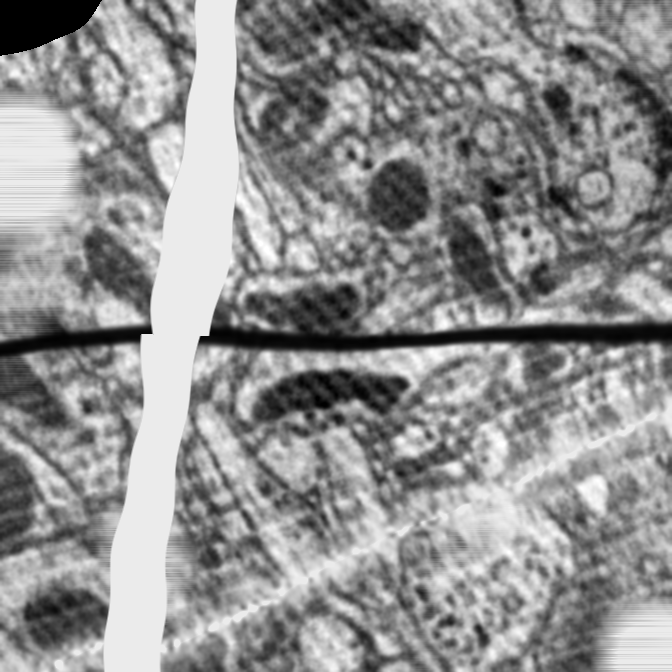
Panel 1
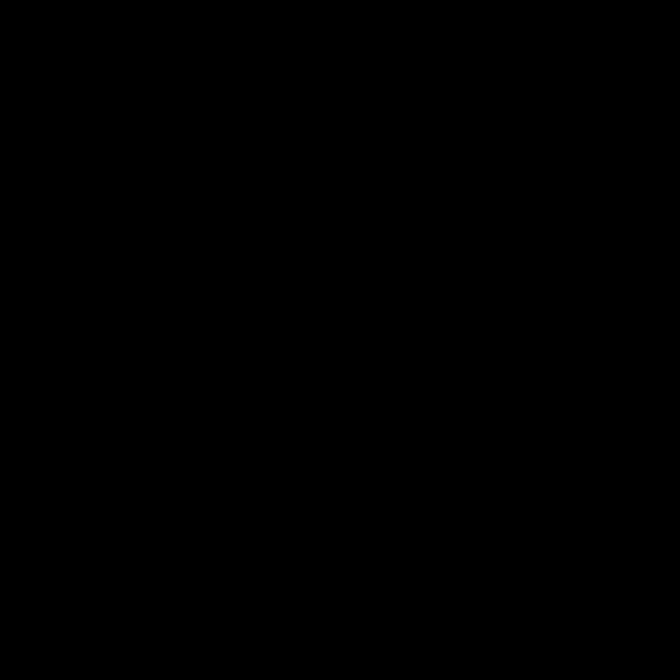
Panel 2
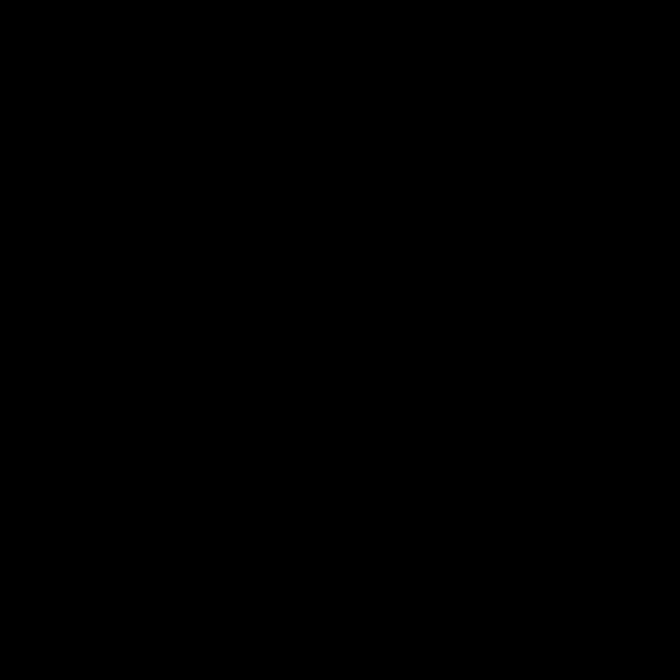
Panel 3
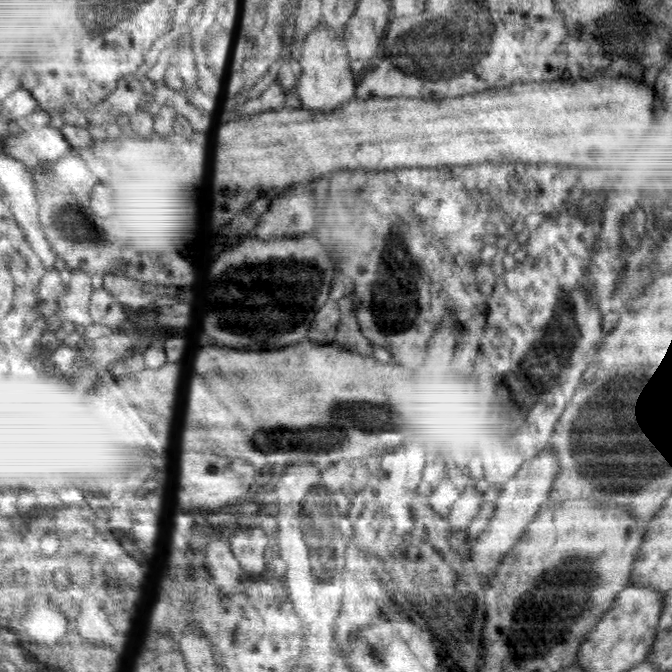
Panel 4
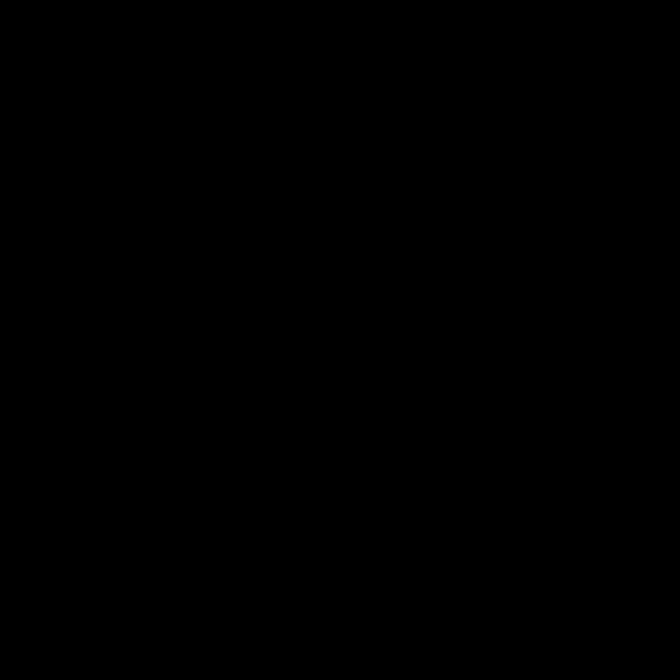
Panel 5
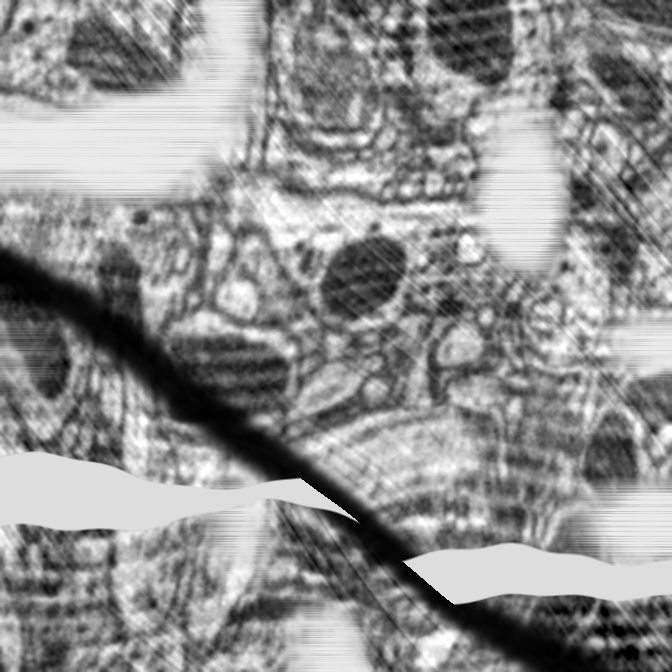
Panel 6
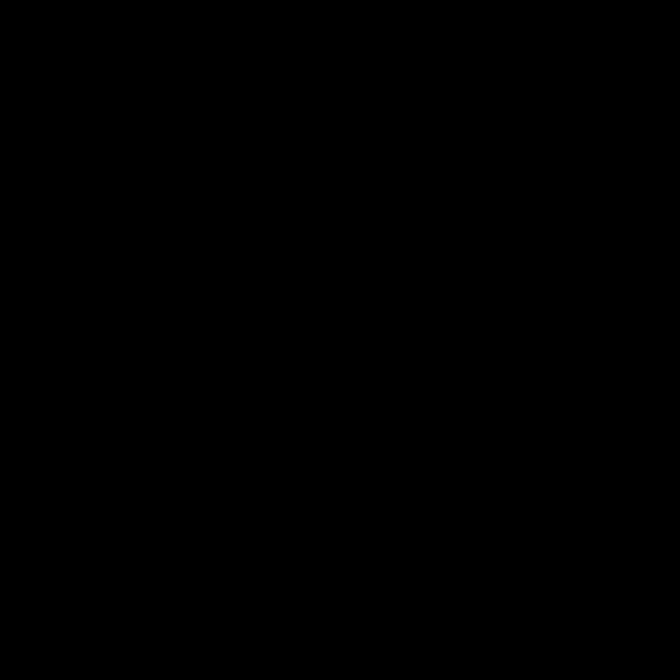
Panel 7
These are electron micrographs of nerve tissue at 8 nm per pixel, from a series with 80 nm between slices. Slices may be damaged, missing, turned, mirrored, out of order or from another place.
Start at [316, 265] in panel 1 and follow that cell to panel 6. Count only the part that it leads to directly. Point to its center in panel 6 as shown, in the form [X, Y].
[234, 293]

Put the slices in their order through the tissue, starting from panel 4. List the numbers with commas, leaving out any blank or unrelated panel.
4, 6, 1

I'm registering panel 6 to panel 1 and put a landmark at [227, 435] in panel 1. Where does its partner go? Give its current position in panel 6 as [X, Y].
[147, 412]

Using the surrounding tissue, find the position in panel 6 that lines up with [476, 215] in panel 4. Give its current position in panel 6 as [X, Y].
[51, 249]

